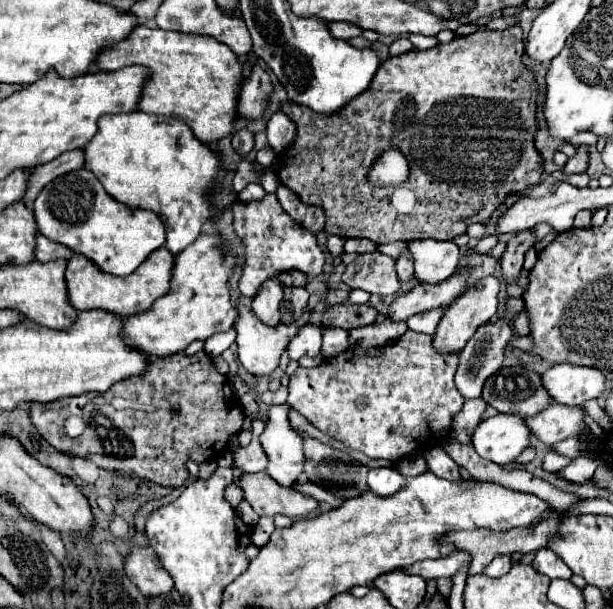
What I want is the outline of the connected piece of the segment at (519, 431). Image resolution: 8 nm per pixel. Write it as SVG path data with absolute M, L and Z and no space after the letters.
M498 413L476 427L472 445L480 457L498 465L510 465L530 445L530 427L518 415Z

